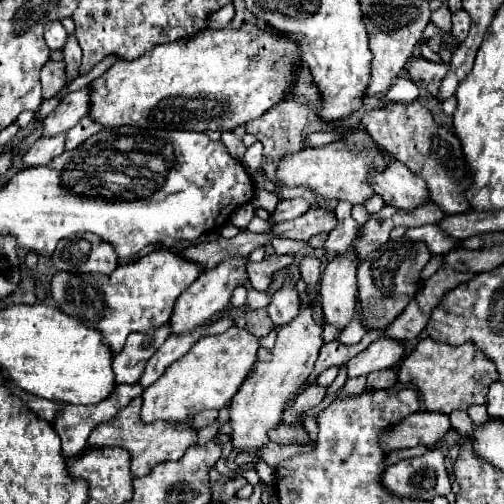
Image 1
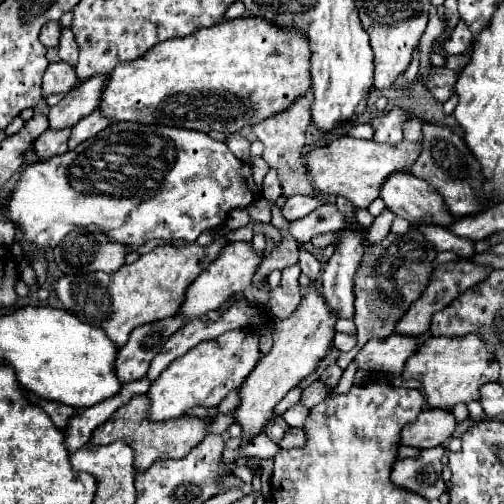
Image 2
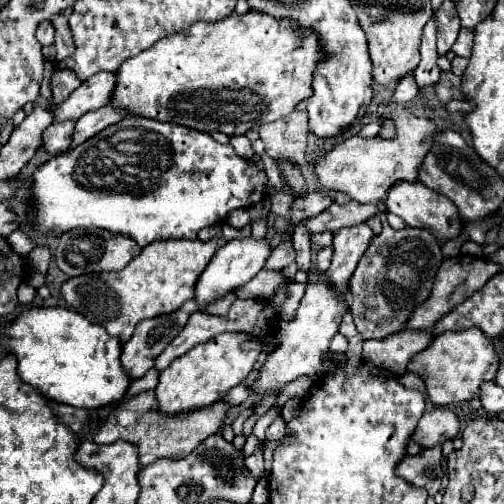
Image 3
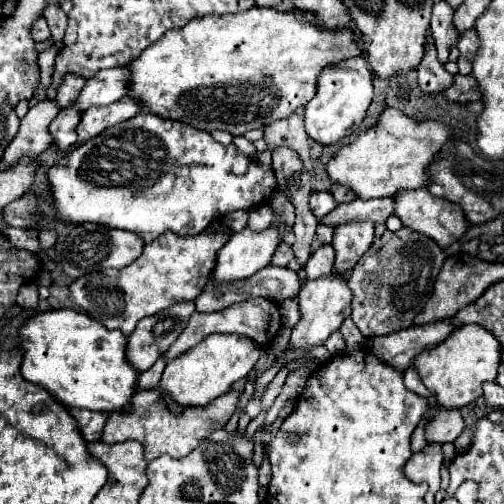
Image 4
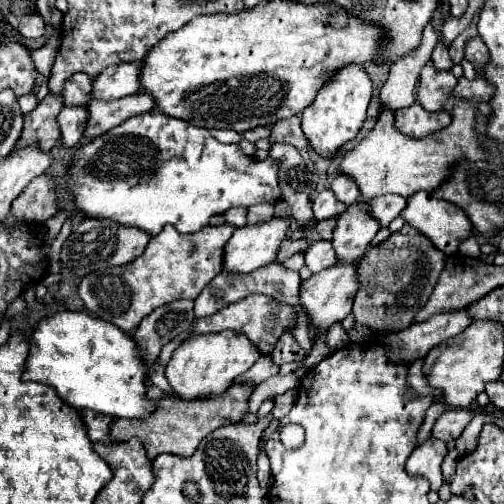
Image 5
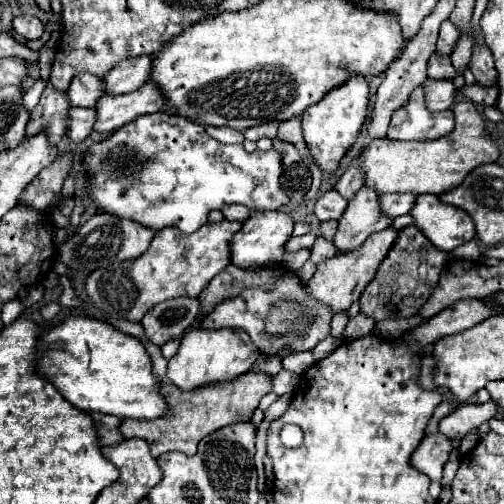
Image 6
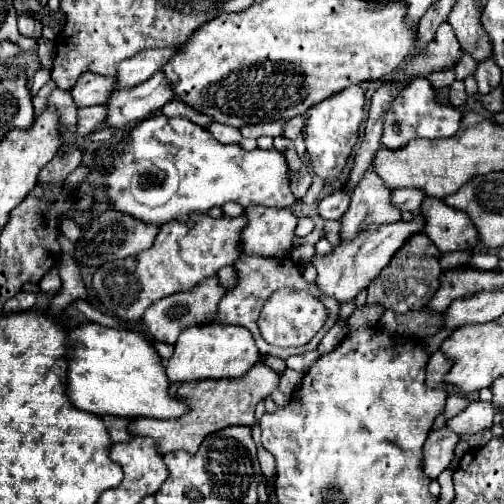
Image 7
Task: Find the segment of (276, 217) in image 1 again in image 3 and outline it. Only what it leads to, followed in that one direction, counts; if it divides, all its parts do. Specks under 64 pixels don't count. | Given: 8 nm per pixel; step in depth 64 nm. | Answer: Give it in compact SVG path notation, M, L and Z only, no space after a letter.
M312 192L312 194L298 196L298 198L294 198L292 208L290 208L290 220L294 224L298 224L298 222L302 222L308 216L320 214L330 204L332 204L332 198L326 192Z

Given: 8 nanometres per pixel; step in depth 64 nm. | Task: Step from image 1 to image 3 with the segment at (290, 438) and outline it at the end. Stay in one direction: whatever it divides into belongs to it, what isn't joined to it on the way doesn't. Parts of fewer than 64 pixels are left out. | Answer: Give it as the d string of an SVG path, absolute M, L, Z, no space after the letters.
M278 416L266 430L266 440L280 440L286 432L286 422L282 416Z

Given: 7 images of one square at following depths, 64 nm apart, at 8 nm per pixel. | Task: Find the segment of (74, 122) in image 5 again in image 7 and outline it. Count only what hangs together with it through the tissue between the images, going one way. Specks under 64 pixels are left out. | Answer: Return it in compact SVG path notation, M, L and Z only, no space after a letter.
M90 106L90 108L78 108L78 124L76 124L76 136L88 136L96 130L98 124L104 120L104 106Z

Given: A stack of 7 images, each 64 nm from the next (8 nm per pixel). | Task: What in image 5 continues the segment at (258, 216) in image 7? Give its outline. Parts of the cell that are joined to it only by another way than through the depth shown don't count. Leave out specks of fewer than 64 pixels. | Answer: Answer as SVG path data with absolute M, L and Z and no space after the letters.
M272 218L260 226L236 228L224 248L222 270L232 274L250 274L260 266L272 264L286 232L288 220L284 218Z

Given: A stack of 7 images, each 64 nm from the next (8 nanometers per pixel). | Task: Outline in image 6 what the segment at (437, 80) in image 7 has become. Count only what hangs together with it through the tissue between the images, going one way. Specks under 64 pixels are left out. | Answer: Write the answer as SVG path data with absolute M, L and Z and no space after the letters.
M432 54L430 62L428 62L428 78L454 78L456 70L450 62L450 56L442 56L442 54Z

